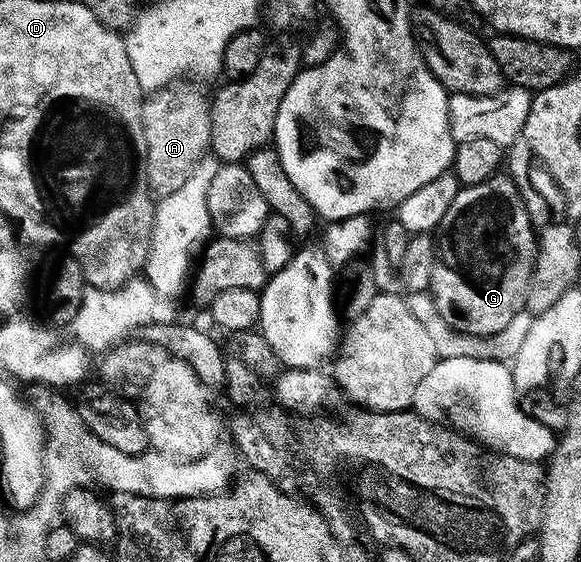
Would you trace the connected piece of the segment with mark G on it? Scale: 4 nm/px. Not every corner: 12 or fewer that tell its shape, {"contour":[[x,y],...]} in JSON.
{"contour":[[503,171],[464,185],[429,293],[476,339],[526,306],[537,238]]}

